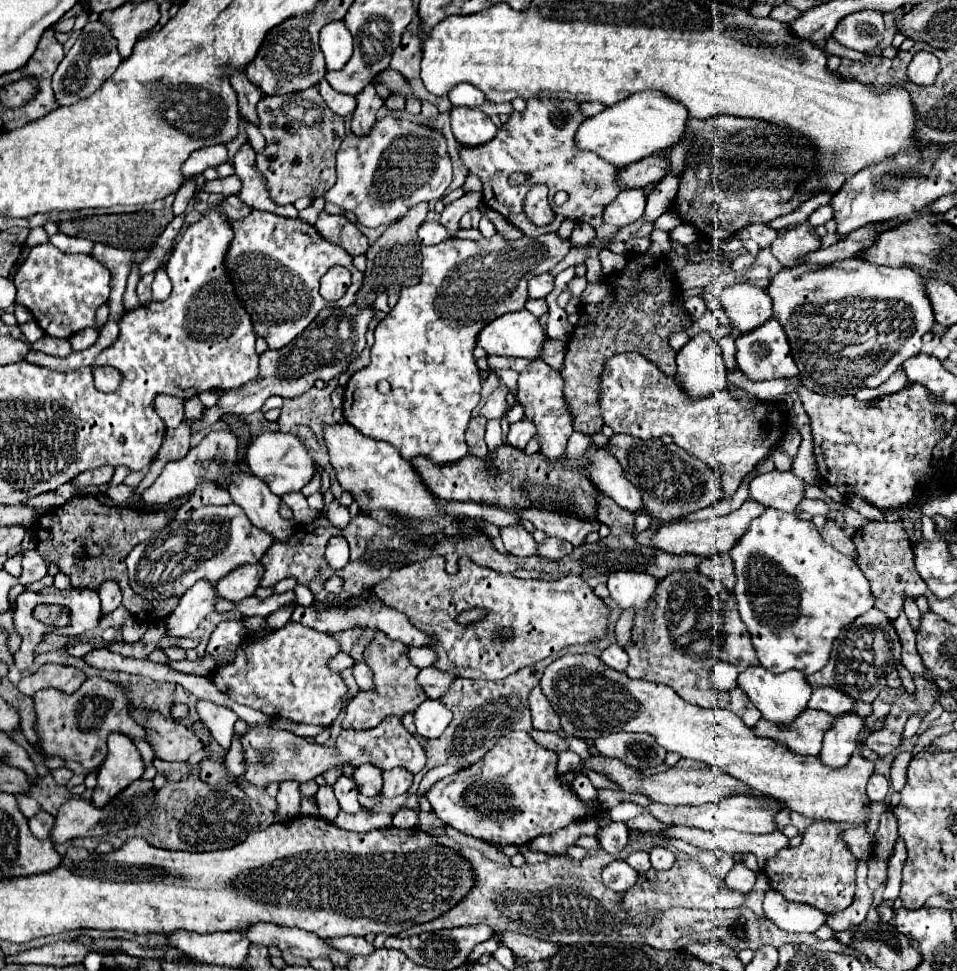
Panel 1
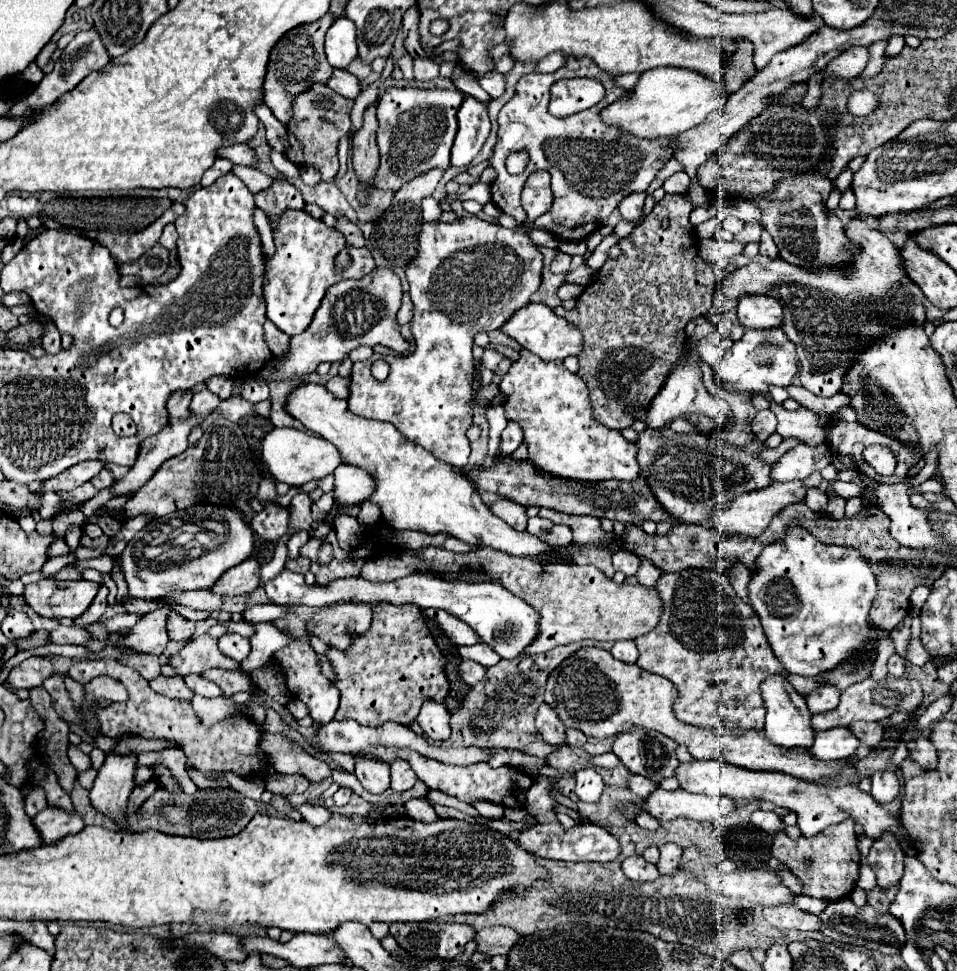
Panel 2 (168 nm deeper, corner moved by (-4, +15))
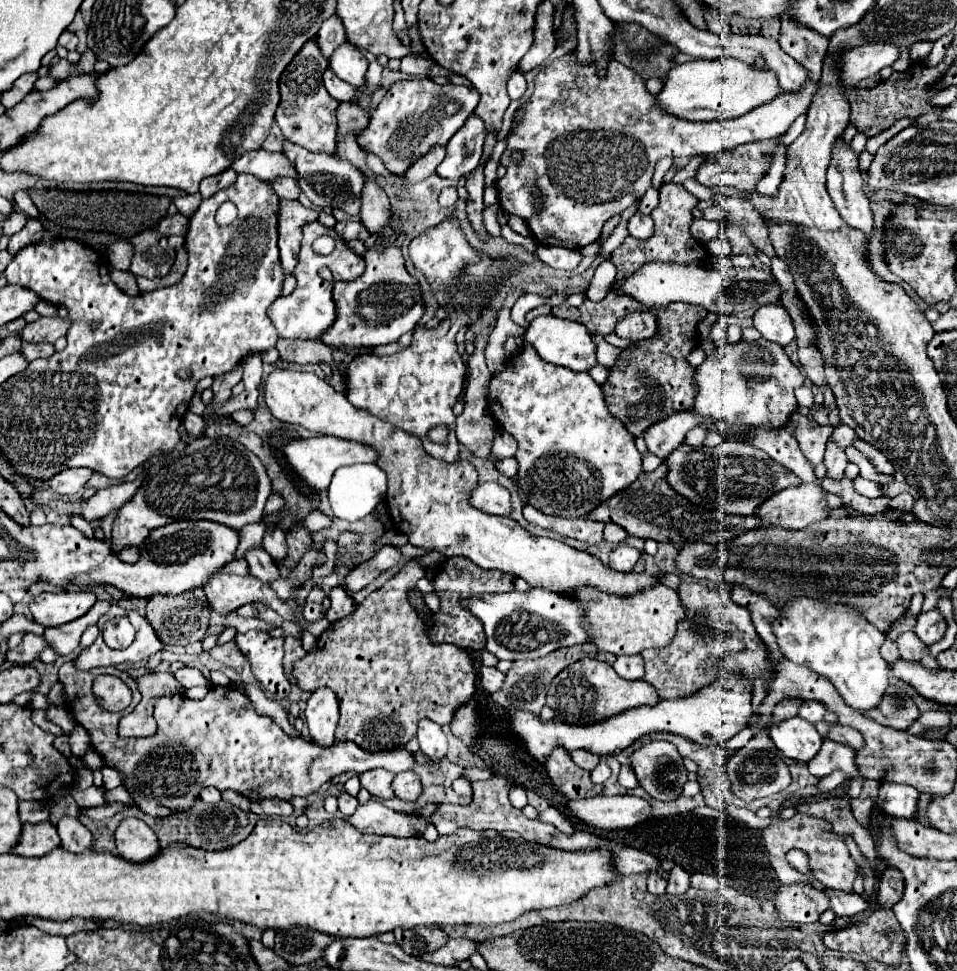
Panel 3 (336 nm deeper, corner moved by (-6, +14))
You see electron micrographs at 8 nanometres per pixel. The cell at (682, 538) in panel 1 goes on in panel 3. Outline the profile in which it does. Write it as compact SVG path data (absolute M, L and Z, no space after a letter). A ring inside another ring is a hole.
M802 483L766 499L756 515L766 525L782 525L788 529L802 529L814 521L830 515L826 493L816 483Z

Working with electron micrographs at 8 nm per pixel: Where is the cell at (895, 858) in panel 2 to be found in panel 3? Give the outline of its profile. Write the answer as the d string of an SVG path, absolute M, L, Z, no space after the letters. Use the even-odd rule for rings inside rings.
M886 869L880 877L878 893L876 893L876 899L878 899L880 907L892 909L898 903L898 899L902 899L902 893L904 893L902 873L894 871L894 869Z

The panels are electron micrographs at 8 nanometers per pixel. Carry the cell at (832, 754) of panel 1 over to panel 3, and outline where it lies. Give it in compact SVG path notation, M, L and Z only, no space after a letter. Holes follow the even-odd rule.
M824 741L820 753L808 763L808 771L818 779L830 775L836 769L844 771L852 781L850 799L856 799L856 797L860 797L864 777L854 767L854 757L856 757L854 749L850 749L846 745L840 745L840 743L834 743L834 741Z

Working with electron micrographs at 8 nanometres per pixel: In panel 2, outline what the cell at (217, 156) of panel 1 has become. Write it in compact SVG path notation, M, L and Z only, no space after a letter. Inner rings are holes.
M232 144L228 148L220 148L220 152L216 152L220 158L228 158L232 164L242 164L242 166L252 166L256 162L254 150L248 148L246 144Z

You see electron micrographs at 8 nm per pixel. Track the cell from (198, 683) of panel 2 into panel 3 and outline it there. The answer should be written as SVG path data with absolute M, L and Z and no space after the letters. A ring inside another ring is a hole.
M182 667L182 669L178 669L178 671L174 671L172 673L174 677L176 677L176 681L184 687L184 689L190 689L190 687L194 687L194 685L206 685L206 687L210 687L210 683L208 683L208 679L198 671L198 669L190 669L190 667Z

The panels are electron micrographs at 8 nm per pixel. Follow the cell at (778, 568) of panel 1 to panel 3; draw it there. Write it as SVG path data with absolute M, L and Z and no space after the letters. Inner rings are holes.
M800 597L780 609L780 617L772 627L784 657L830 679L844 697L846 705L858 711L870 711L878 707L878 701L882 701L888 689L890 677L888 663L878 651L886 637L872 623L860 617L858 609Z

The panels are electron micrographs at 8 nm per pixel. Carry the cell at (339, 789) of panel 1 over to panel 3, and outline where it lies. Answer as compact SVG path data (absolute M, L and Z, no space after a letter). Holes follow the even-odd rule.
M342 793L342 795L338 797L338 811L340 811L342 817L350 817L350 815L354 813L356 805L358 805L356 797L352 797L352 795L348 795L348 793Z

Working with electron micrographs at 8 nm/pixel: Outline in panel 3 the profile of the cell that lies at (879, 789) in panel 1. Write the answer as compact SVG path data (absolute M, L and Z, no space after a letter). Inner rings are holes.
M882 783L878 793L878 807L892 817L898 819L916 819L916 805L918 805L918 791L910 785L898 783Z

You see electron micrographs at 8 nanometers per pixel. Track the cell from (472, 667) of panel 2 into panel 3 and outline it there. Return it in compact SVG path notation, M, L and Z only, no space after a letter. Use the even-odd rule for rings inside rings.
M480 667L480 683L488 693L496 693L504 685L504 673L500 673L496 667Z

